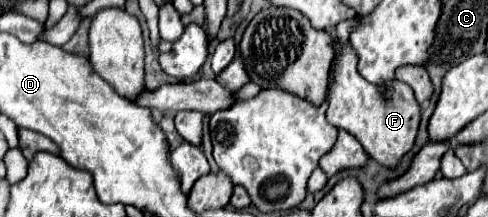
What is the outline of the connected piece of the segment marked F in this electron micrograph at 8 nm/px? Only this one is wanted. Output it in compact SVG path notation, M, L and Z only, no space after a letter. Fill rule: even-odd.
M331 32L331 38L335 58L331 62L331 76L329 76L327 120L335 128L351 132L365 146L365 152L377 162L385 166L397 164L399 158L411 150L419 128L421 110L413 96L413 90L407 84L393 80L393 92L389 92L391 98L385 100L381 88L377 88L377 84L369 84L357 72L357 52L353 52L347 42L339 42L335 32Z

